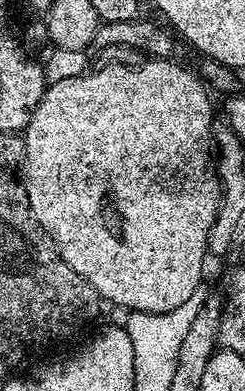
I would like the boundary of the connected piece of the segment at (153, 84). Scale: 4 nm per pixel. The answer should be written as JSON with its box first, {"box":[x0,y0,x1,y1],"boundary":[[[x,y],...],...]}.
{"box":[19,60,222,312],"boundary":[[[145,60],[140,66],[103,66],[93,68],[90,74],[77,72],[74,78],[61,78],[58,82],[50,81],[45,88],[45,95],[35,108],[31,120],[26,124],[23,137],[25,139],[25,156],[19,170],[23,175],[27,200],[31,204],[31,212],[35,220],[46,232],[52,234],[57,251],[101,294],[106,303],[114,302],[122,306],[125,312],[171,312],[171,308],[179,308],[191,300],[196,290],[202,289],[201,261],[207,258],[209,233],[215,224],[217,213],[221,207],[222,186],[215,169],[213,153],[213,106],[209,103],[210,91],[206,83],[196,73],[193,74],[176,60]]]}

